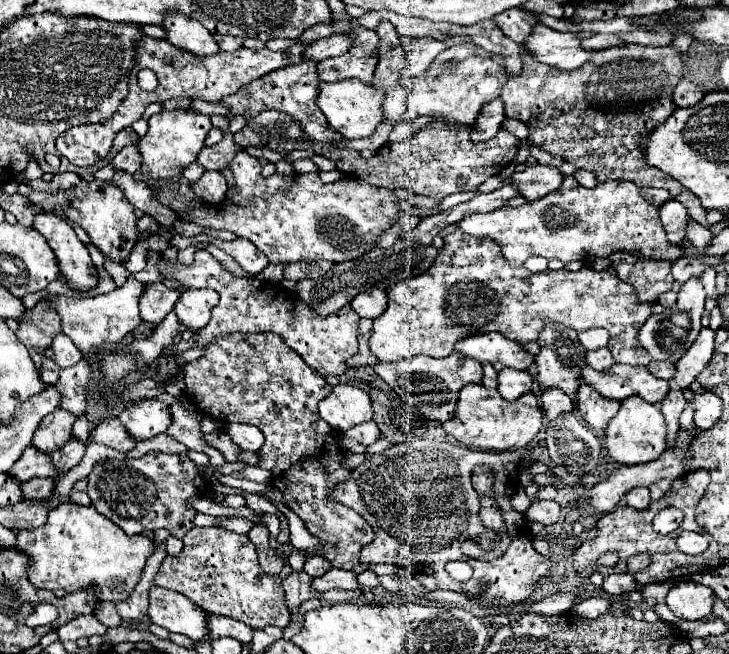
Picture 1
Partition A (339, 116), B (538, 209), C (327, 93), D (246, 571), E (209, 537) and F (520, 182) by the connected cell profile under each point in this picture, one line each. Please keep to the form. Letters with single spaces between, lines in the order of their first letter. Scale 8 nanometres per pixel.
A C
B
D E
F

